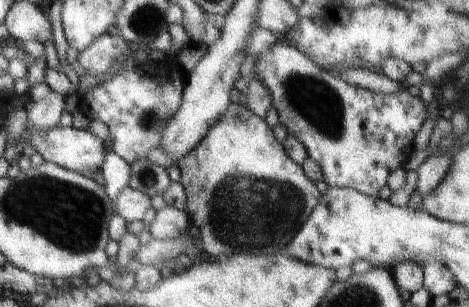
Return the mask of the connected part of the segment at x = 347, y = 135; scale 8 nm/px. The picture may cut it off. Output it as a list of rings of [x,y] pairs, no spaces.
[[[275,44],[271,52],[265,52],[258,58],[254,74],[271,92],[272,107],[277,110],[278,122],[285,126],[288,136],[299,140],[308,156],[321,166],[329,187],[351,187],[377,197],[379,190],[387,185],[389,174],[403,166],[413,152],[417,131],[436,107],[425,104],[420,97],[412,96],[405,89],[389,95],[347,84],[288,44]]]

